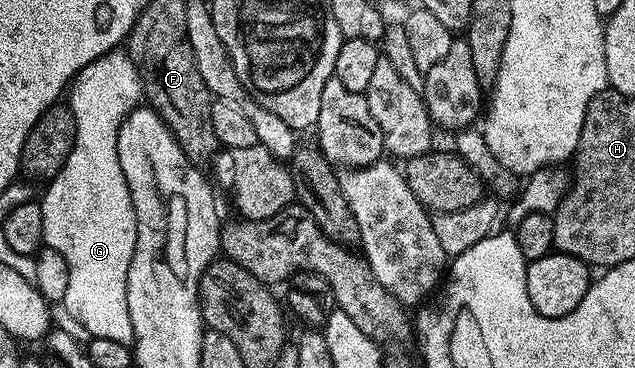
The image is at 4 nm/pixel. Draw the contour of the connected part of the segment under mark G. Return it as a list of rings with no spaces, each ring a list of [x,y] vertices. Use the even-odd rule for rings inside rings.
[[[121,52],[103,54],[87,63],[87,67],[79,70],[73,78],[67,90],[67,104],[75,115],[75,147],[64,167],[46,184],[49,186],[45,189],[45,198],[41,197],[39,204],[43,211],[45,245],[53,248],[69,268],[69,278],[65,281],[64,312],[77,319],[89,337],[115,339],[115,343],[132,346],[133,328],[127,311],[127,271],[135,251],[137,220],[125,176],[117,163],[117,132],[130,110],[138,108],[139,69],[133,66],[127,54]]]

